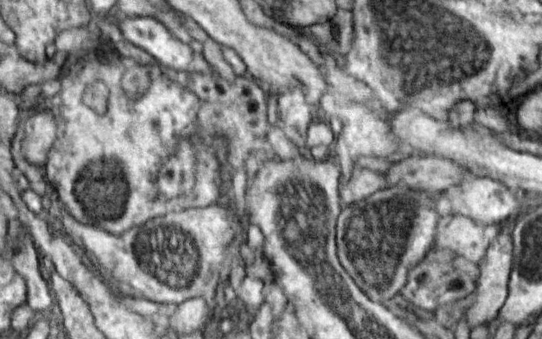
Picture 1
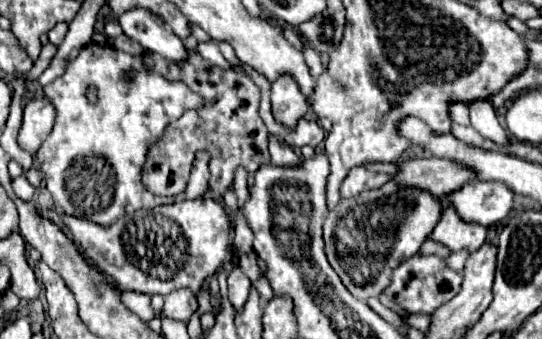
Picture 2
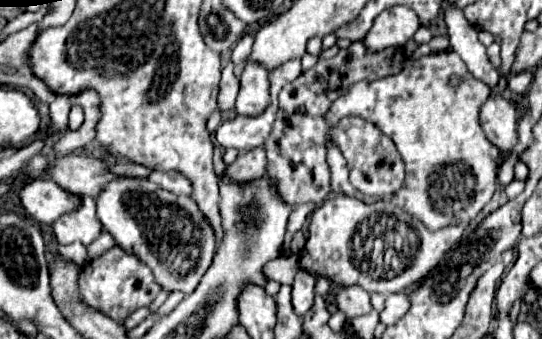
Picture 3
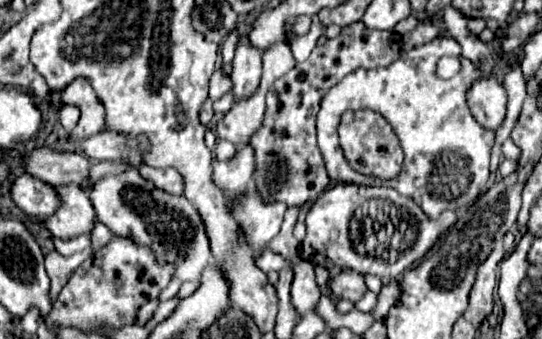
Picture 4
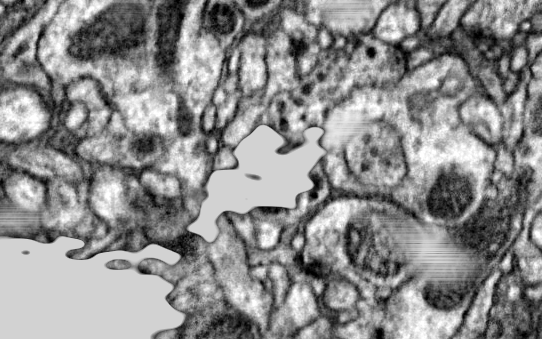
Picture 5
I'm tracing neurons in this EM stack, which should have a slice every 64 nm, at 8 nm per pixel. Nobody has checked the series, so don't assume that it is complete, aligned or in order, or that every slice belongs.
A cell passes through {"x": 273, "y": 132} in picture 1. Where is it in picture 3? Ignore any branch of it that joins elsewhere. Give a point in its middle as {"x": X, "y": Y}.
{"x": 249, "y": 168}

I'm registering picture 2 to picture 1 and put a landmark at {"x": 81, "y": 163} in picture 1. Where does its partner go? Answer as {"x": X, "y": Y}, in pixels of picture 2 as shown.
{"x": 71, "y": 152}

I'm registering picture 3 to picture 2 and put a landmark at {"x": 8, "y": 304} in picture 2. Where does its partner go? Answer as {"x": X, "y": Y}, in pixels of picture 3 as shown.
{"x": 533, "y": 304}

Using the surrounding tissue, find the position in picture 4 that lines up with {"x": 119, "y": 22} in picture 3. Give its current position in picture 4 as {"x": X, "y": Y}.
{"x": 111, "y": 19}

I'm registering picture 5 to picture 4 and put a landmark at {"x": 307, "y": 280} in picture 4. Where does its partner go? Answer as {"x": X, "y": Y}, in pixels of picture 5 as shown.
{"x": 304, "y": 291}

